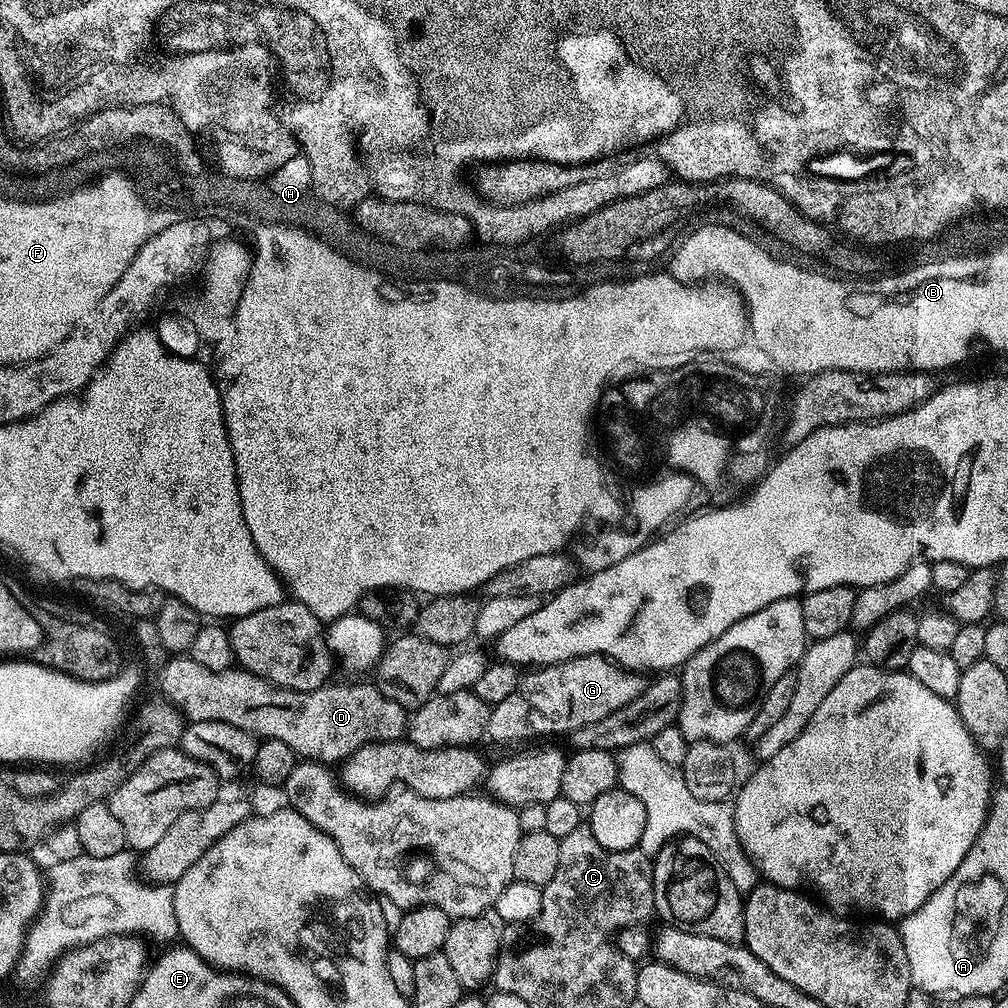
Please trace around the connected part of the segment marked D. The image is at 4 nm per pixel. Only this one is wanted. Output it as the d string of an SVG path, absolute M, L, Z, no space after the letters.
M180 654L169 660L172 661L160 672L160 688L164 691L163 699L179 709L185 721L224 722L238 726L238 730L246 730L251 736L286 742L286 746L290 746L297 757L308 762L336 766L367 744L403 741L408 730L410 716L406 709L386 698L386 694L382 694L371 683L348 685L332 682L318 690L295 692L289 688L277 688L270 681L246 672L239 666L227 668L224 672L211 672L206 670L206 666L198 666L198 662L194 662L188 654Z

